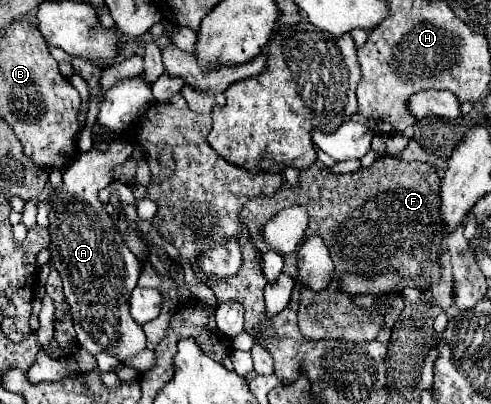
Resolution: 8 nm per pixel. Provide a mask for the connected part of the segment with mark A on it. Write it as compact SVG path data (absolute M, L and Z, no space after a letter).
M113 141L107 151L101 149L89 149L73 157L69 165L63 167L63 183L57 191L49 195L49 251L51 251L51 265L59 271L63 279L63 291L71 307L73 315L73 327L77 333L79 348L85 349L92 355L101 351L107 351L111 355L117 355L121 361L129 355L135 355L145 349L145 333L143 327L133 321L129 315L129 293L137 285L141 261L125 247L123 237L119 235L117 225L113 223L113 217L105 211L105 205L97 199L97 193L107 187L113 177L111 169L115 165L123 165L133 153L131 143L127 141Z

